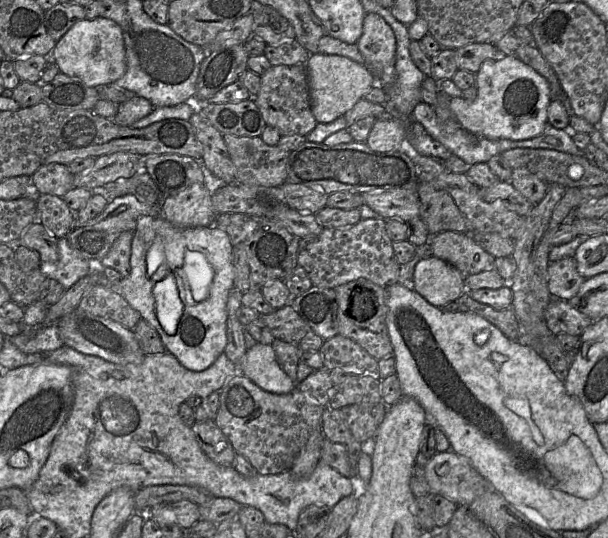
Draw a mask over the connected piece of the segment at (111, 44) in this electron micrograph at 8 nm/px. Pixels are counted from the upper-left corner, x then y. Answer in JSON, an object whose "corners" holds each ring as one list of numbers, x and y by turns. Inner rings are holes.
{"corners":[[100,16,95,19,83,19,74,24,55,44,49,55,45,55,48,60,53,60,59,71,79,80,87,86,100,88,110,85,119,80,126,72,127,59,124,35,121,27,112,19]]}

